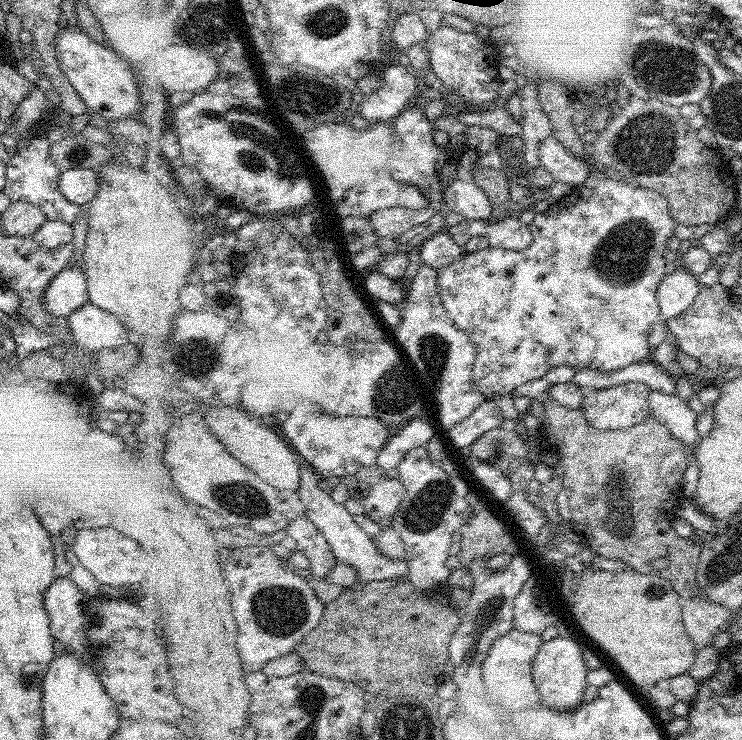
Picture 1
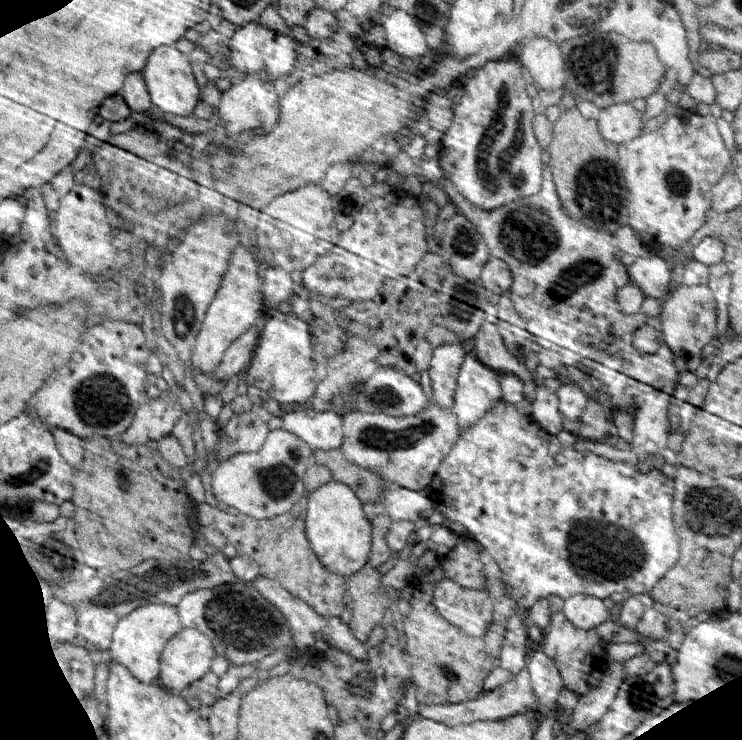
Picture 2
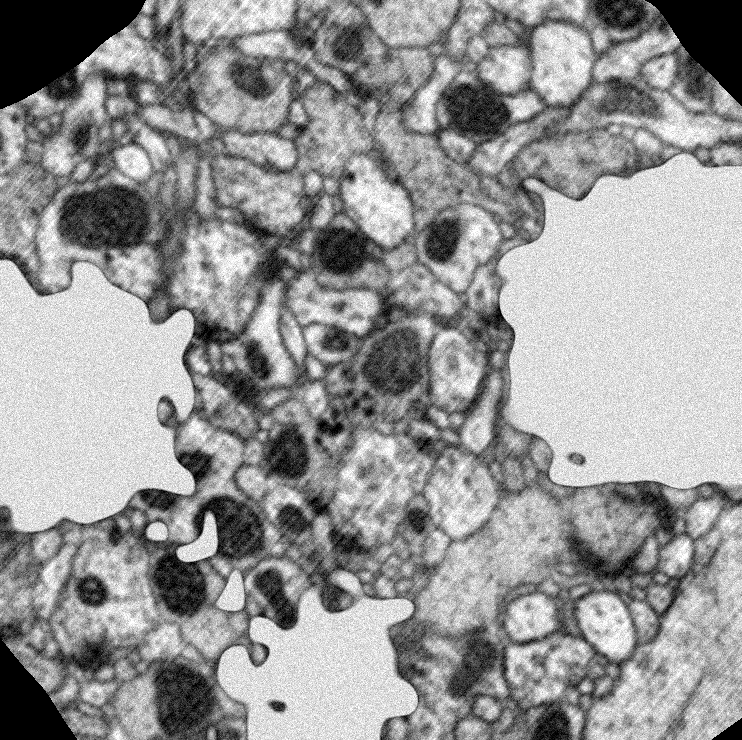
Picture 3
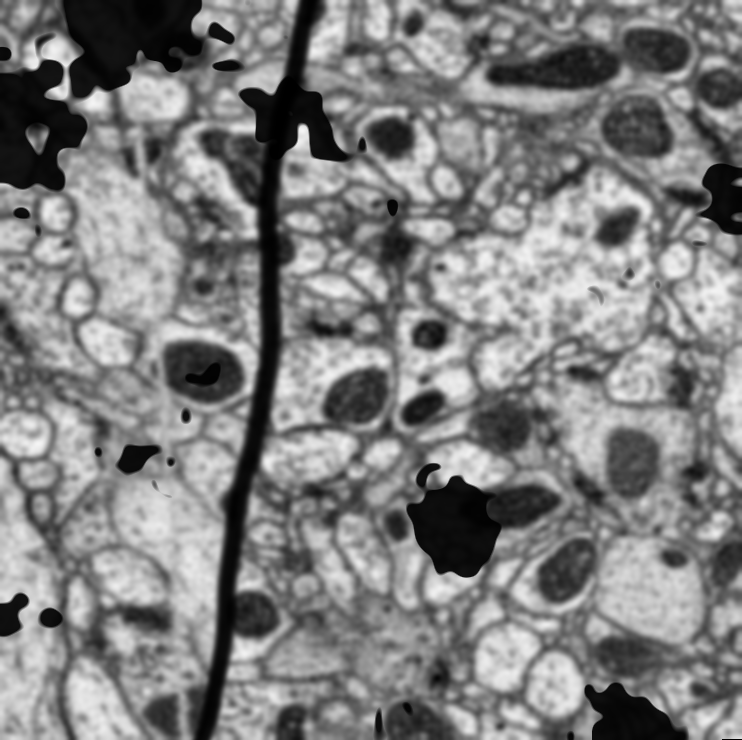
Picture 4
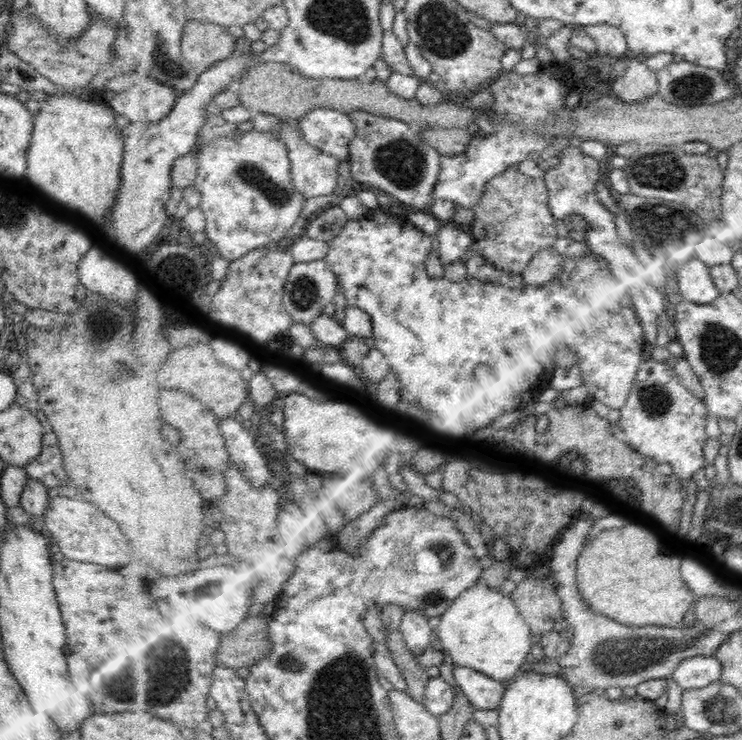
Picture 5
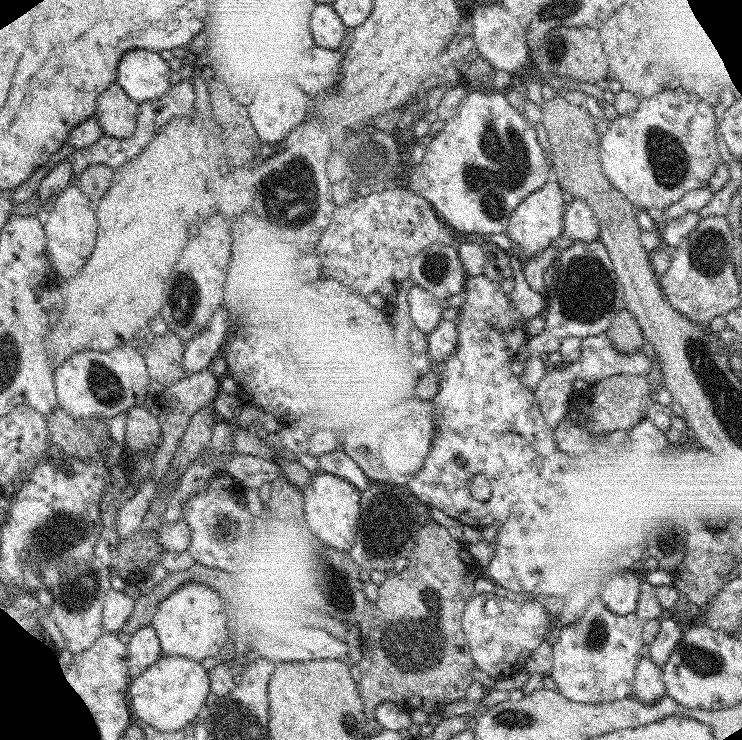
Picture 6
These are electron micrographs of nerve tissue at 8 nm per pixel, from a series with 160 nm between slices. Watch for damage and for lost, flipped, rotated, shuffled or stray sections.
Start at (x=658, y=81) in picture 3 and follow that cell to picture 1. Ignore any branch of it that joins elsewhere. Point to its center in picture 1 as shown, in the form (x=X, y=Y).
(x=465, y=734)

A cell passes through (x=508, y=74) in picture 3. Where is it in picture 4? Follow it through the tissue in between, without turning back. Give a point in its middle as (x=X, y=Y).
(x=556, y=687)

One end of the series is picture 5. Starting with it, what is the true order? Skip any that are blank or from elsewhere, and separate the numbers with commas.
5, 6, 4, 1, 2, 3

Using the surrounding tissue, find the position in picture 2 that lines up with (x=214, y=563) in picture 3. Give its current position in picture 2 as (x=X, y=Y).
(x=553, y=201)

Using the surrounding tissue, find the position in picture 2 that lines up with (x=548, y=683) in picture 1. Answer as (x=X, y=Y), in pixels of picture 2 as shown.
(x=159, y=662)

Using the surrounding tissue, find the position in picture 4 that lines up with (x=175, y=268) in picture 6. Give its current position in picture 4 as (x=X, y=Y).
(x=214, y=499)

